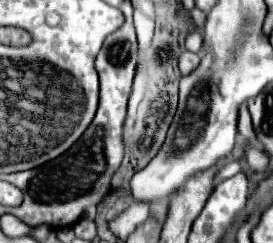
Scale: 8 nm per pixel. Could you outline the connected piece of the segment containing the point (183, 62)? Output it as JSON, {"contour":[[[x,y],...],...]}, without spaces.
{"contour":[[[182,49],[180,57],[178,57],[178,63],[180,63],[182,75],[188,75],[188,71],[192,71],[192,67],[196,67],[196,63],[200,63],[200,55],[192,53],[188,49]]]}

